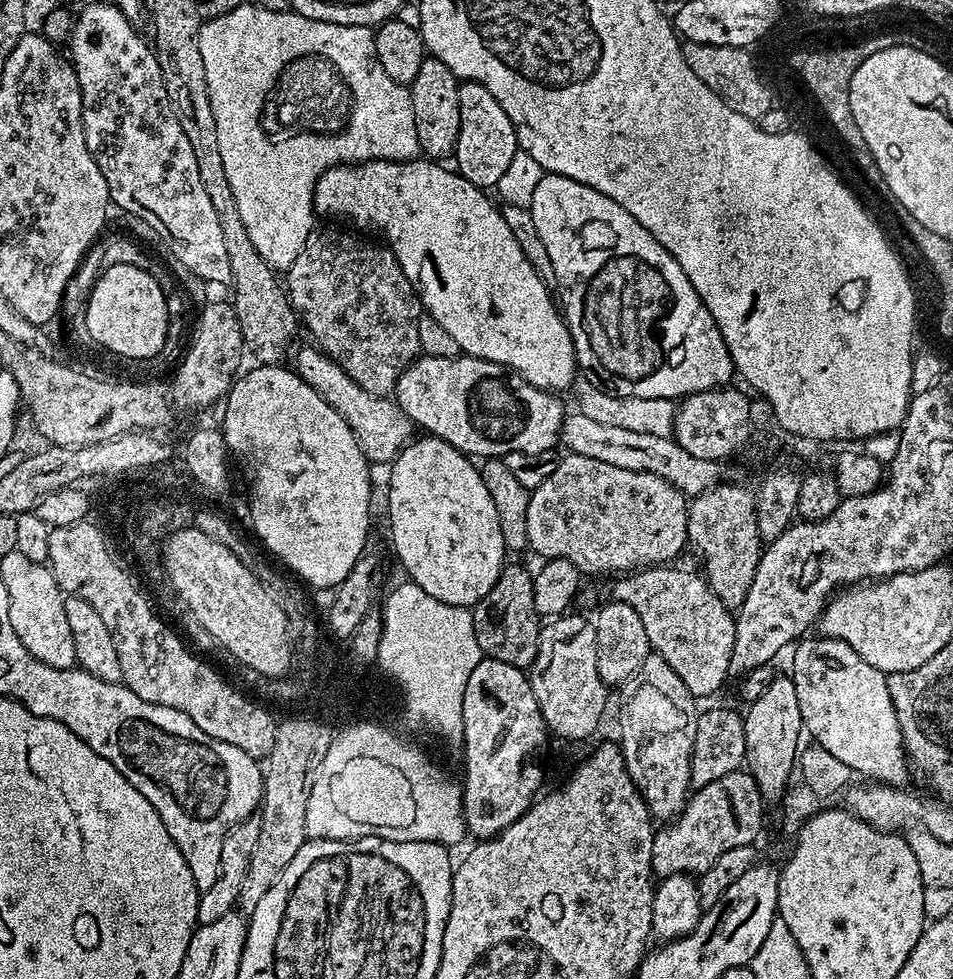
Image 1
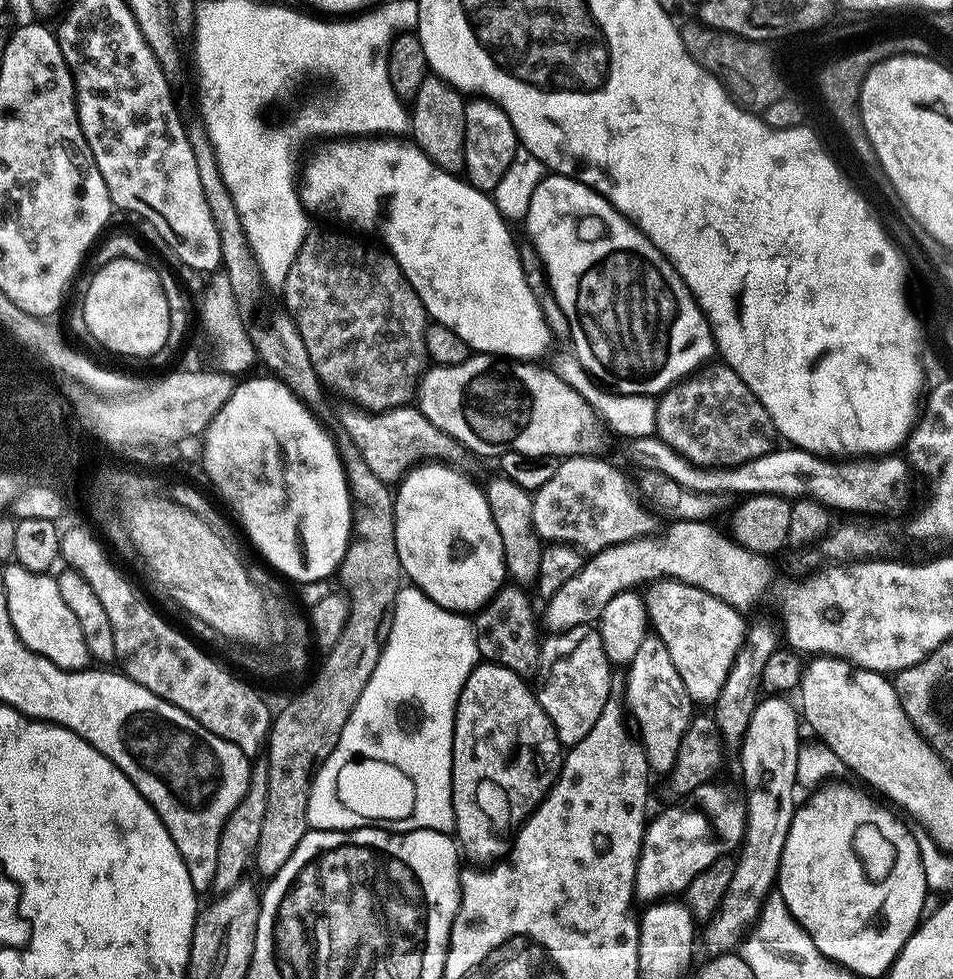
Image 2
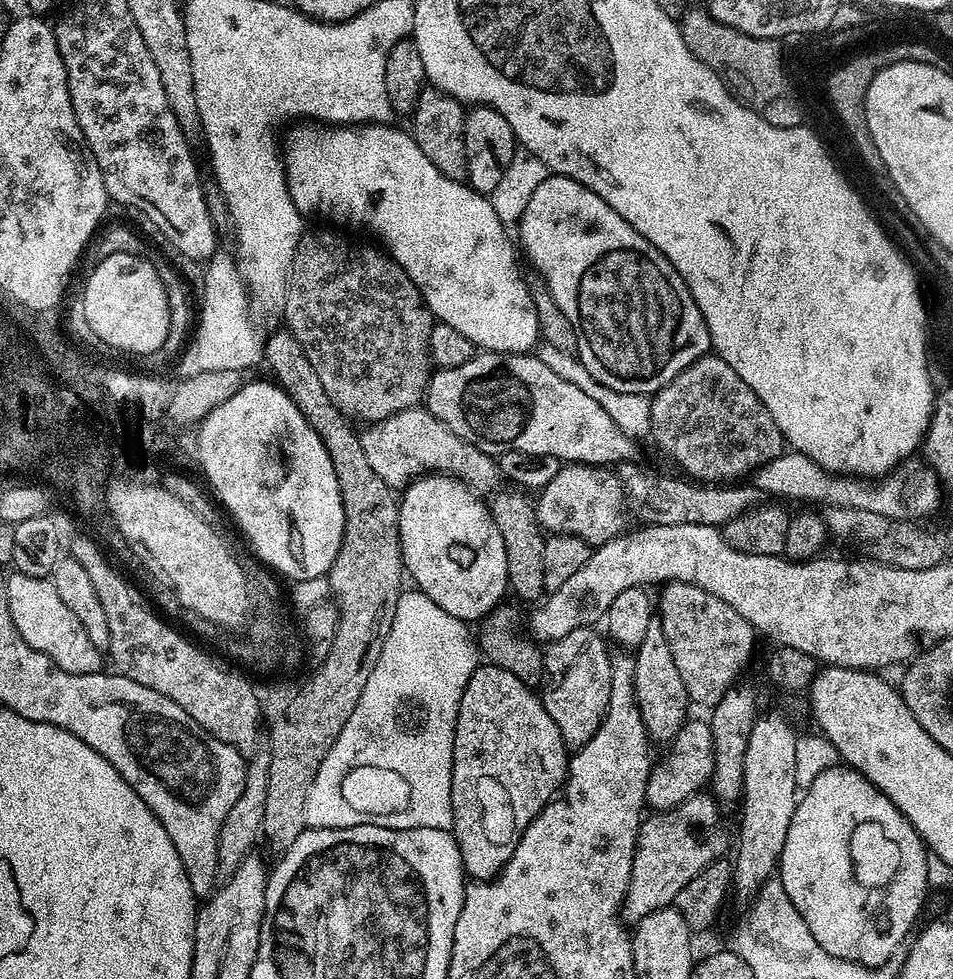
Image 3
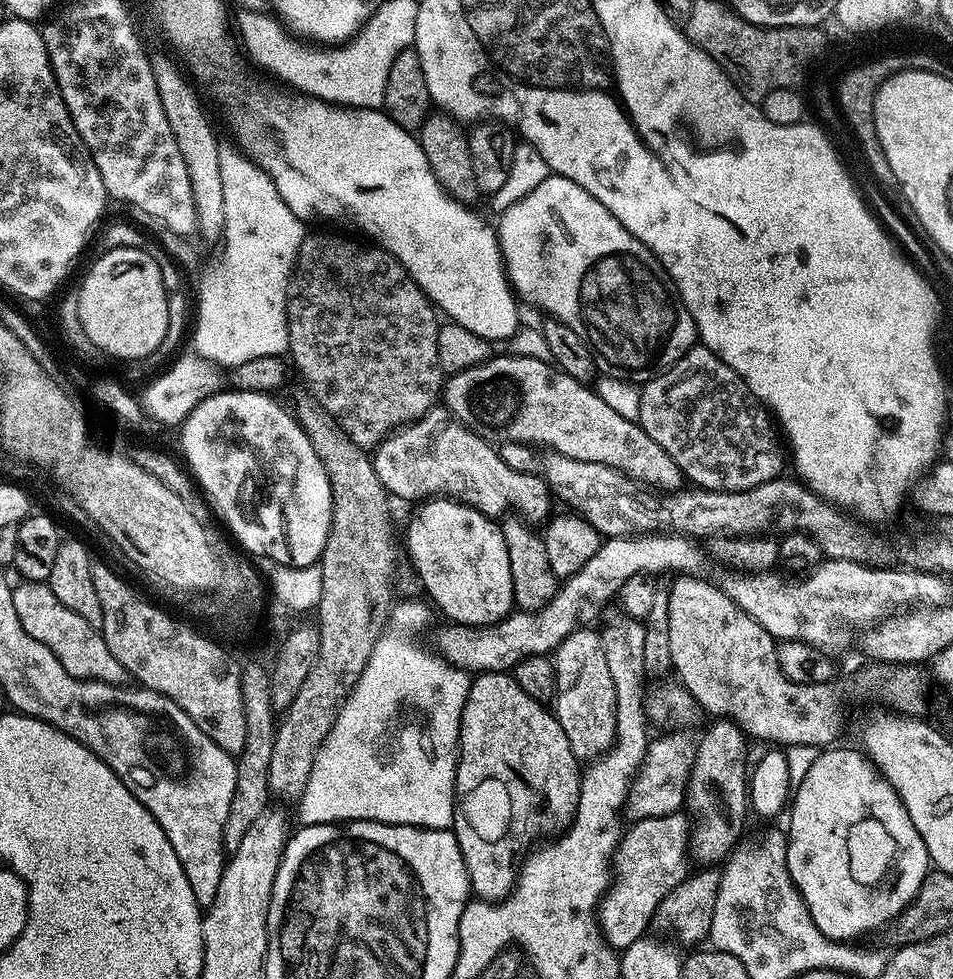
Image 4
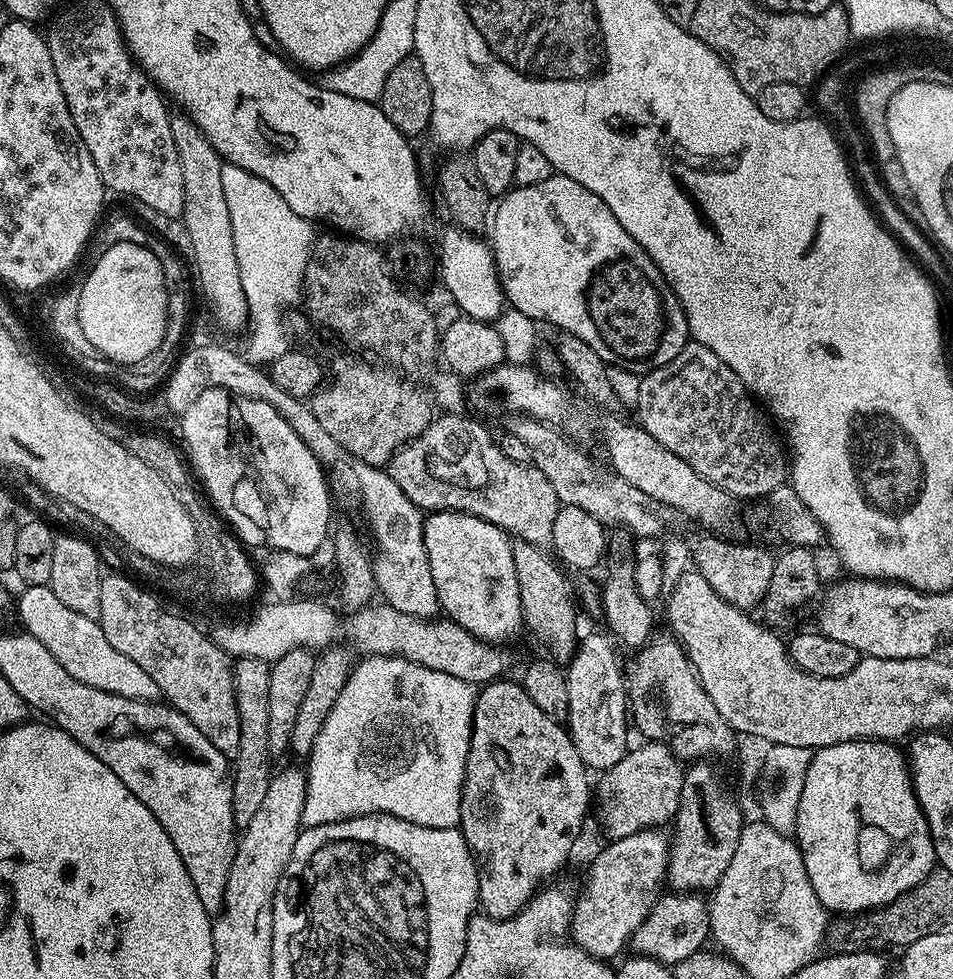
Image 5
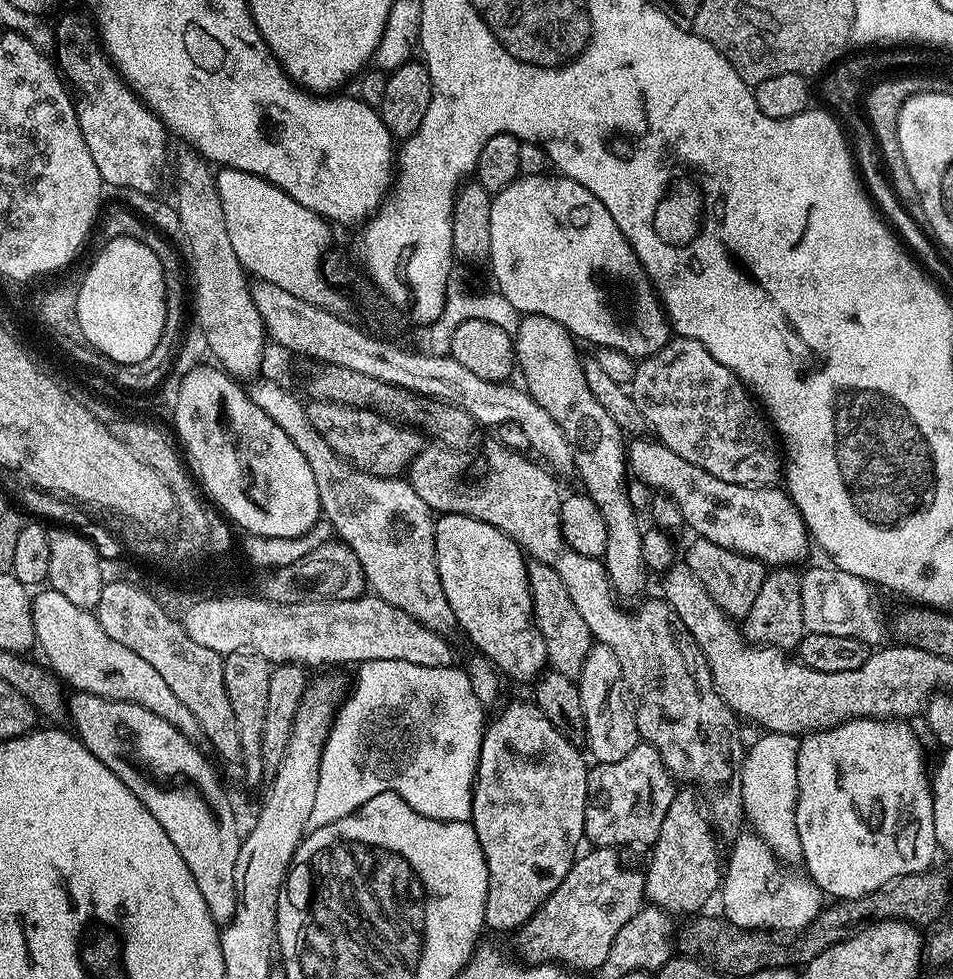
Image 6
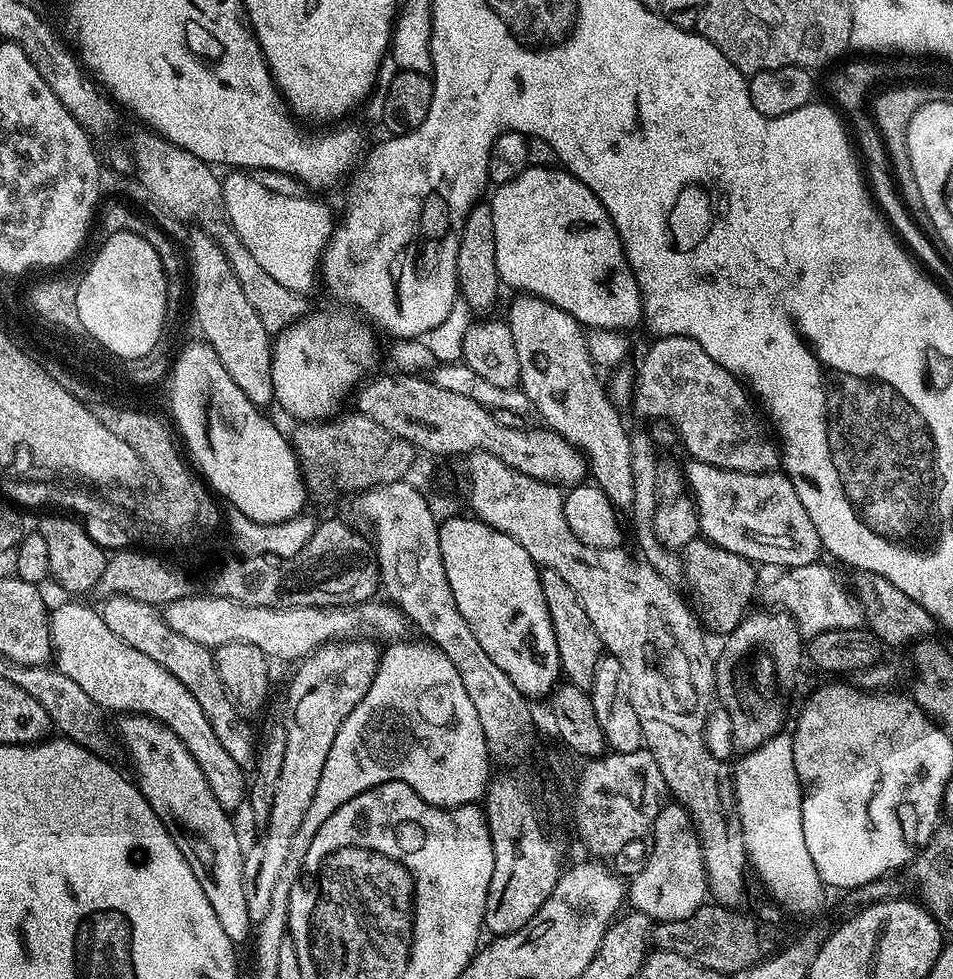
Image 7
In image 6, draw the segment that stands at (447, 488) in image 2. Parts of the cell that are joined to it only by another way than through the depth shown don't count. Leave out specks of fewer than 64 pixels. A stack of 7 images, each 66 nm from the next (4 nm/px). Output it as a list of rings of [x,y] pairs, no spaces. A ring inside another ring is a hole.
[[[449,512],[436,520],[436,565],[438,578],[442,578],[446,602],[450,602],[450,610],[454,610],[459,631],[464,631],[472,639],[475,651],[488,657],[505,677],[513,676],[516,680],[529,681],[539,677],[548,664],[548,655],[542,634],[533,626],[529,561],[521,548],[506,534],[502,534],[502,530],[473,516],[459,516]]]

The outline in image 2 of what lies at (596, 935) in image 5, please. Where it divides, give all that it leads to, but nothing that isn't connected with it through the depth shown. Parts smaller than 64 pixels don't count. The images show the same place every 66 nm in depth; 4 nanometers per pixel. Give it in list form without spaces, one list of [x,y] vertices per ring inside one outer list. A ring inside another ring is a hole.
[[[709,782],[698,786],[683,797],[681,804],[660,812],[647,821],[640,861],[636,867],[636,894],[644,902],[655,902],[671,894],[680,894],[687,889],[698,874],[702,874],[719,856],[732,854],[741,847],[744,838],[746,805],[739,795],[735,796],[721,782]]]

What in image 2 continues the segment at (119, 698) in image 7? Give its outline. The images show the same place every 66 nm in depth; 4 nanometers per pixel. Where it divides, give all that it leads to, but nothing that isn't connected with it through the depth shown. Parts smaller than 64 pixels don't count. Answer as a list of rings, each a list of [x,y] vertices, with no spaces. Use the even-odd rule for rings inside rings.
[[[15,562],[5,563],[3,568],[2,586],[6,590],[10,622],[21,642],[68,672],[87,669],[90,657],[82,638],[82,626],[78,626],[78,618],[74,618],[70,606],[62,602],[62,590],[58,590],[56,576],[48,572],[31,572]]]

